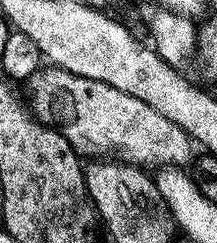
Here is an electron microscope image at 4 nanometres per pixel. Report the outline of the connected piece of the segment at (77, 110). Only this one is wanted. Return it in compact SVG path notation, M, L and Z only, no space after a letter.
M45 66L27 80L26 102L39 123L57 128L81 157L107 157L129 165L171 165L181 169L193 162L194 140L146 101L102 81L78 77L61 67Z

